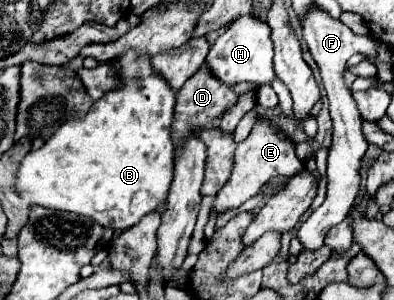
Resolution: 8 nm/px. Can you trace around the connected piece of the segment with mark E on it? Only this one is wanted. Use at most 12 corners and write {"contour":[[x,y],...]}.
{"contour":[[261,119],[215,195],[221,215],[269,179],[303,171],[285,131]]}

